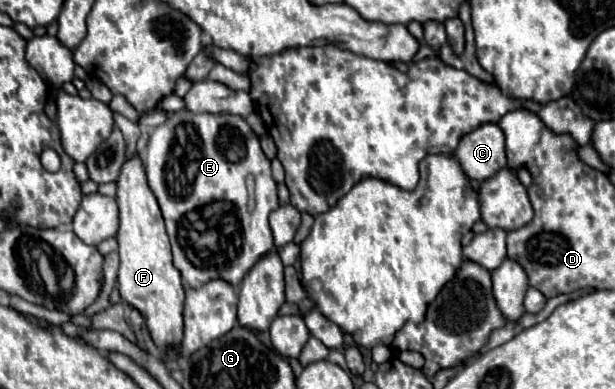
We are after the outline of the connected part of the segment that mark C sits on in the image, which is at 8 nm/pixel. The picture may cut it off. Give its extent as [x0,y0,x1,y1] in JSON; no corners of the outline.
[454,123,506,181]

